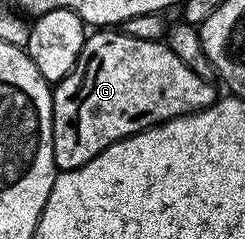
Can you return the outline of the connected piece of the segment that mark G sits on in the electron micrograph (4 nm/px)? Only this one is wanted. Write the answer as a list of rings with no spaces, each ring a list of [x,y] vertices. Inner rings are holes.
[[[96,30],[87,37],[76,59],[74,70],[55,85],[52,93],[52,141],[57,169],[77,168],[102,154],[106,146],[144,132],[156,124],[165,124],[176,116],[200,112],[218,99],[215,83],[204,80],[172,53],[160,40],[139,40],[123,30]]]

